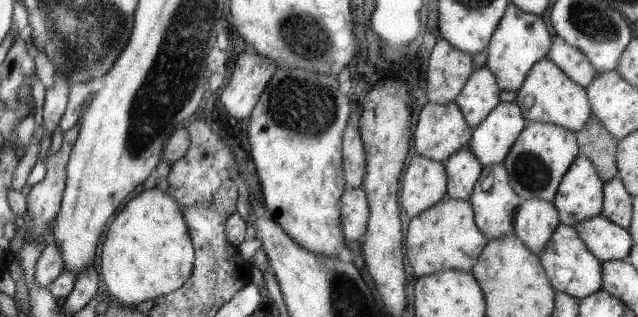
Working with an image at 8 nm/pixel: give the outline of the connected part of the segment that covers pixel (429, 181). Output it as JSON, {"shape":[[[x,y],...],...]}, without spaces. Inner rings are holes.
{"shape":[[[415,154],[403,176],[400,204],[409,220],[439,202],[446,194],[446,171],[443,162]]]}

